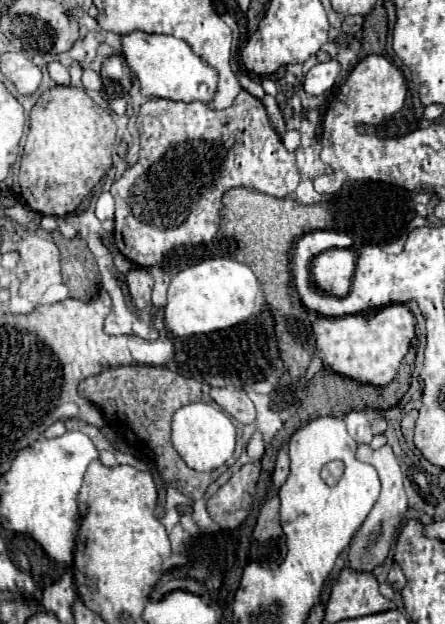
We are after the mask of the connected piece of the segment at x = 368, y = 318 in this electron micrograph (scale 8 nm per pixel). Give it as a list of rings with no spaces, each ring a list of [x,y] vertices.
[[[402,303],[388,305],[384,309],[378,309],[370,315],[346,315],[346,317],[324,317],[324,319],[314,319],[312,321],[312,333],[316,339],[316,353],[322,355],[322,365],[330,369],[332,373],[340,373],[342,377],[352,377],[354,381],[368,383],[368,385],[388,385],[408,353],[408,347],[414,339],[414,315],[410,309]]]

